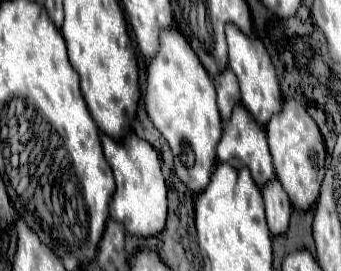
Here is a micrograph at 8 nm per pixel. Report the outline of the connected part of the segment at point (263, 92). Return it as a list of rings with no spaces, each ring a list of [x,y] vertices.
[[[228,24],[226,40],[228,40],[230,68],[240,82],[242,106],[252,114],[252,118],[260,126],[266,126],[268,118],[272,114],[280,112],[280,108],[282,108],[282,94],[280,94],[280,86],[278,86],[278,80],[276,80],[276,72],[274,72],[274,66],[270,62],[270,56],[266,52],[264,44],[256,36],[244,36],[234,24]]]

